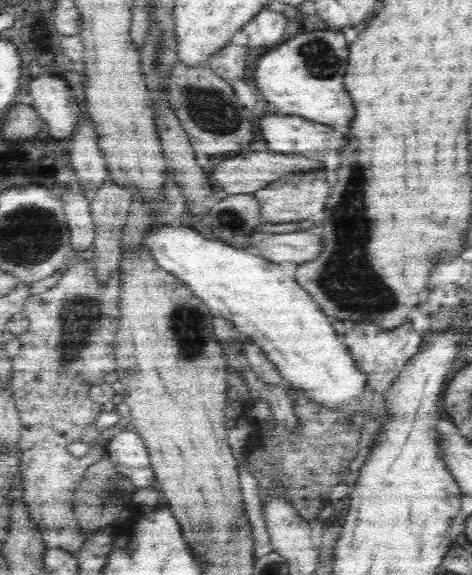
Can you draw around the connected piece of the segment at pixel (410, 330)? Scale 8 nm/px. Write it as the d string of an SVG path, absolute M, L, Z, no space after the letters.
M411 321L391 330L378 329L376 324L354 324L341 337L348 352L356 363L356 367L366 376L366 387L369 393L386 392L402 369L418 353L423 341L420 333Z

